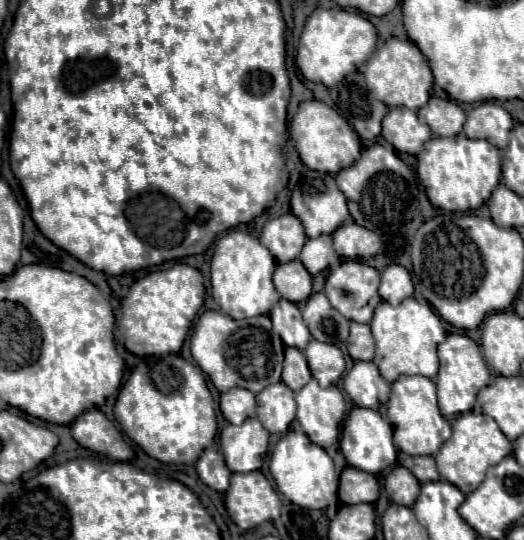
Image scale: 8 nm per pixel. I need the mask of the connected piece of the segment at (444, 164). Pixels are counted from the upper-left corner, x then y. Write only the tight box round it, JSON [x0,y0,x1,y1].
[418,134,502,212]

